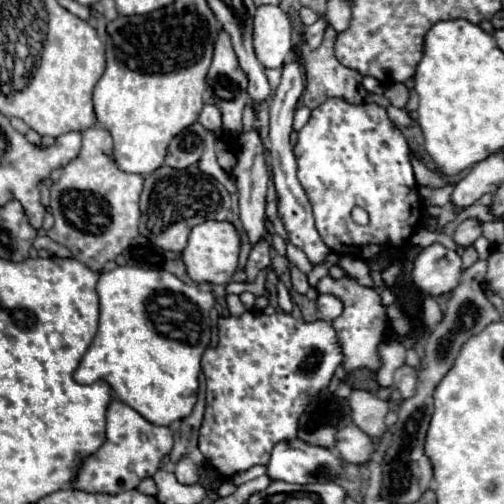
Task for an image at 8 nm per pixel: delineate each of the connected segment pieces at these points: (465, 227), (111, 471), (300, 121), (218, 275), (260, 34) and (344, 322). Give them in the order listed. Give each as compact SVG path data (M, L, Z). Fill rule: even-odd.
M467 219L467 221L463 221L463 223L455 229L453 239L455 239L457 247L469 247L469 245L475 243L475 239L477 239L479 235L481 235L481 225L479 225L479 221L477 221L477 219Z
M111 399L111 403L107 405L107 437L95 453L83 459L73 479L73 487L85 493L111 495L135 489L141 479L155 475L155 471L161 465L161 459L169 455L171 447L173 431L169 427L153 425L123 401Z
M305 105L297 107L297 111L295 111L295 121L293 121L293 129L299 131L299 129L307 123L309 115L311 115L311 109L309 109L309 107L305 107Z
M205 221L197 227L193 227L187 247L183 251L183 263L187 267L187 273L193 281L209 281L225 285L231 281L233 273L239 265L239 249L241 239L237 235L237 229L229 221Z
M261 5L253 17L253 47L257 59L269 67L283 67L291 53L291 23L287 13L277 5Z
M331 275L319 279L317 283L317 293L329 293L335 295L337 299L341 299L343 303L343 313L333 319L333 327L337 331L337 339L341 345L341 353L343 353L343 369L347 373L355 371L355 369L369 369L369 371L379 371L381 367L381 359L379 359L379 343L391 337L391 327L389 327L389 319L385 313L385 307L381 303L381 295L371 289L371 287L363 287L357 281L353 281L351 277L341 277L341 279L333 279Z

